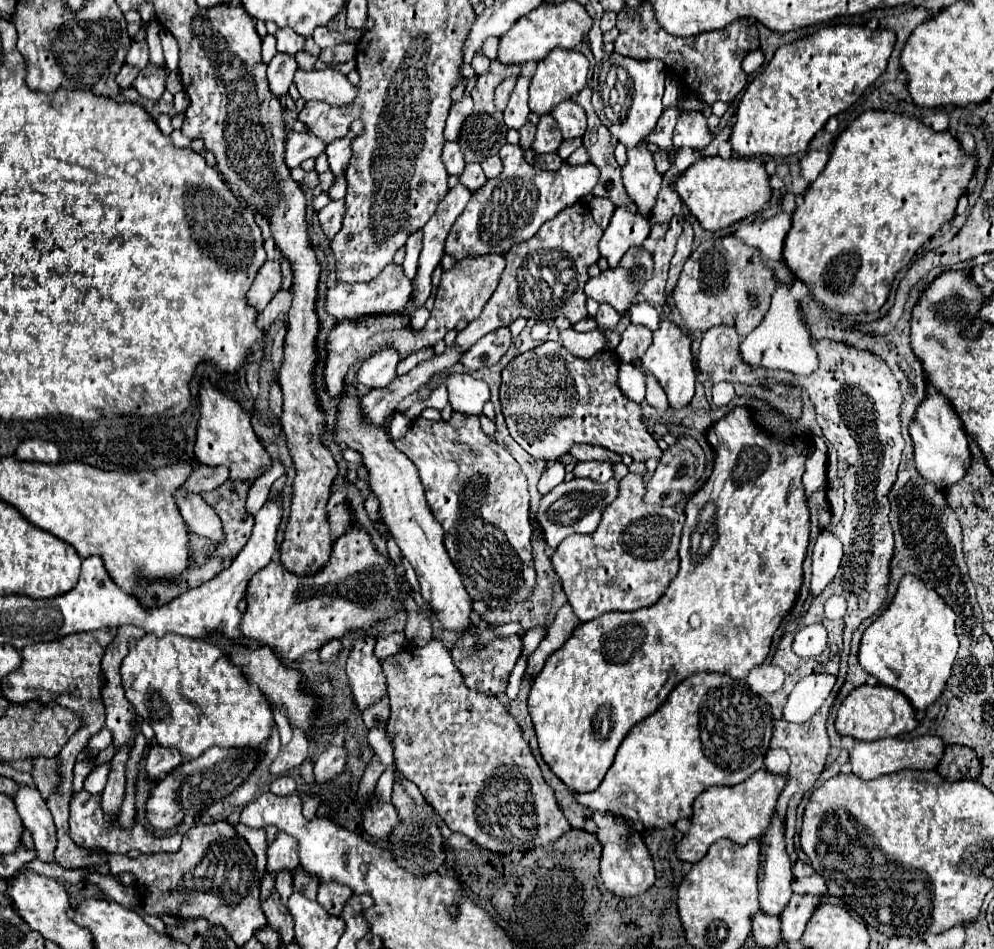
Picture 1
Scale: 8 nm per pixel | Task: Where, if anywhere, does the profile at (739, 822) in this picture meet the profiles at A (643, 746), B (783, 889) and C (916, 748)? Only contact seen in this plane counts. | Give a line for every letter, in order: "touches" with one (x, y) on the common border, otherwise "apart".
A: touches (720, 785)
B: touches (769, 823)
C: apart

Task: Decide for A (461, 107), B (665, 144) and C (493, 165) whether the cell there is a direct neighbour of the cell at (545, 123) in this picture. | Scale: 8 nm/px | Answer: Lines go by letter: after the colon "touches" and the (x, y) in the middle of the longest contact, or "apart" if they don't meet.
A: apart
B: apart
C: apart

